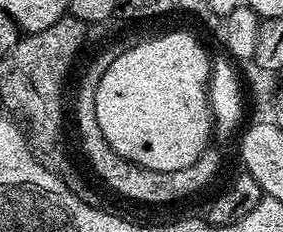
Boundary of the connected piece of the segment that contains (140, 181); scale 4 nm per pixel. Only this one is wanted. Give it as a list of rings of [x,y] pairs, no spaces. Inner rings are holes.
[[[107,44],[104,49],[87,66],[87,71],[83,74],[83,83],[79,86],[79,95],[75,98],[75,122],[79,125],[79,142],[83,145],[83,154],[91,161],[91,166],[95,169],[95,174],[112,190],[115,194],[120,194],[123,198],[128,198],[131,202],[144,202],[147,206],[167,206],[170,202],[179,202],[182,198],[191,198],[198,190],[203,190],[215,178],[215,173],[219,170],[219,154],[214,148],[203,151],[203,155],[189,168],[177,168],[177,172],[157,172],[144,166],[139,166],[135,162],[130,162],[121,157],[105,140],[101,132],[101,124],[97,124],[97,112],[95,111],[95,93],[97,84],[109,68],[109,64],[119,54],[118,45]]]

